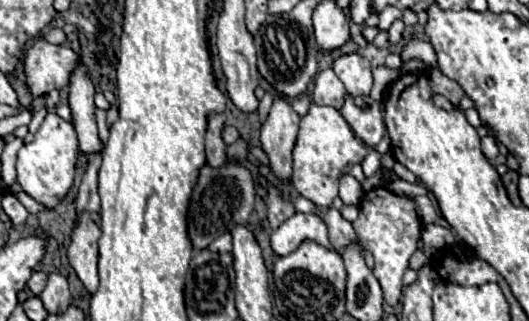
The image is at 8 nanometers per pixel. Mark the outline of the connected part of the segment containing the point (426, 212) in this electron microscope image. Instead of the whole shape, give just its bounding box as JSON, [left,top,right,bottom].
[414,197,438,225]

